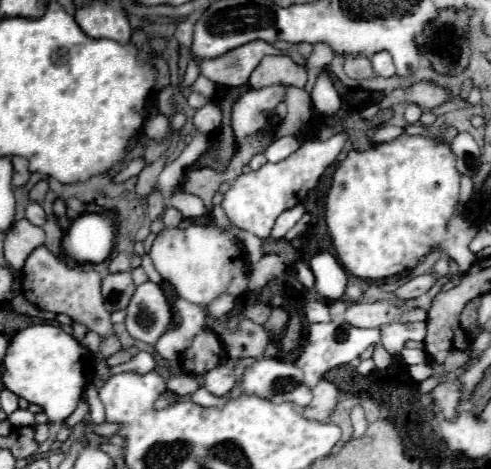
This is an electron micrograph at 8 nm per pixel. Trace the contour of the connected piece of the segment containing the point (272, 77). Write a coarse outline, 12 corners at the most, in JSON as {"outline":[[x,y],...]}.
{"outline":[[267,55],[251,73],[253,89],[305,87],[307,69],[289,55]]}

